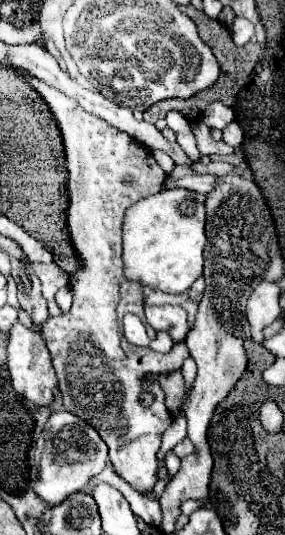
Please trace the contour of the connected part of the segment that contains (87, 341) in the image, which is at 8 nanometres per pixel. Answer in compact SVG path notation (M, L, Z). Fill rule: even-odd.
M24 75L30 85L44 97L44 101L48 101L48 107L52 109L52 115L56 117L60 131L64 133L64 145L66 145L66 153L68 153L68 195L70 195L70 205L68 205L68 231L72 237L72 243L76 245L76 253L80 253L82 259L82 269L72 277L70 287L74 293L74 303L72 309L64 315L58 317L50 317L48 321L44 321L42 327L42 339L46 341L46 347L52 355L52 363L56 367L56 375L60 379L60 393L62 393L62 401L64 401L64 409L78 415L80 419L88 421L104 439L104 443L110 449L110 463L114 467L114 471L126 481L130 483L138 493L144 495L152 495L152 487L158 483L158 471L160 471L160 461L156 457L156 453L160 451L160 439L162 433L166 431L166 427L172 423L172 415L164 405L164 391L160 389L160 385L156 381L148 381L144 377L148 375L164 375L164 373L172 373L176 369L182 367L184 359L190 357L188 347L184 343L176 343L172 347L170 353L158 353L150 347L138 347L138 355L136 361L129 361L128 353L124 349L124 339L122 326L123 317L116 309L120 309L120 301L124 301L124 293L128 293L128 289L140 289L137 282L131 282L124 277L124 263L122 263L122 221L124 221L124 213L130 205L138 203L140 199L146 199L154 193L158 193L164 185L166 173L156 165L150 149L146 151L146 147L142 147L140 143L132 141L132 137L128 137L126 133L122 133L120 129L112 127L110 123L106 123L100 117L90 115L88 111L84 111L74 99L66 97L64 93L60 93L58 89L48 87L44 81ZM98 163L104 163L104 203L100 203L100 197L94 199L98 203L90 205L88 203L88 191L90 185L100 187L98 179L100 179L100 169ZM148 389L154 391L156 401L152 407L142 407L138 403L138 395Z

